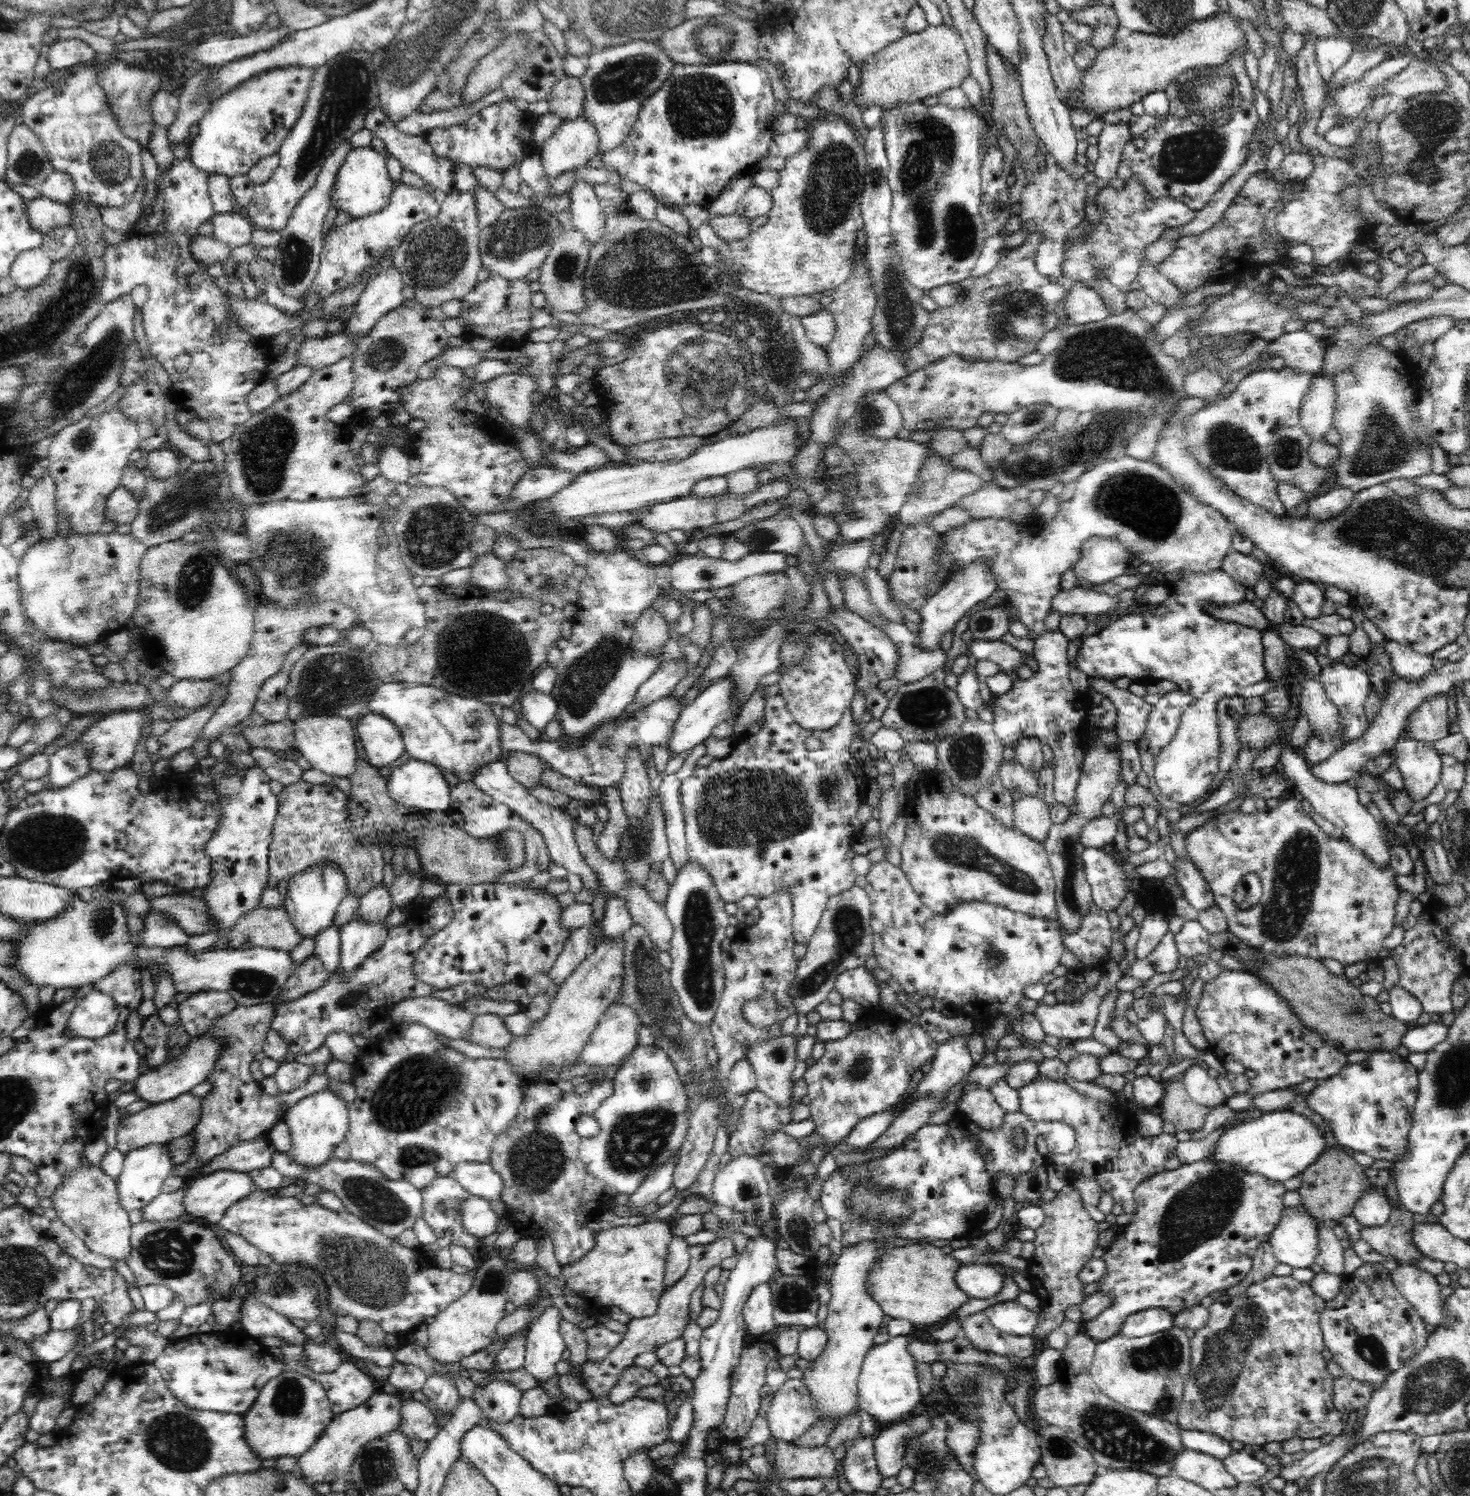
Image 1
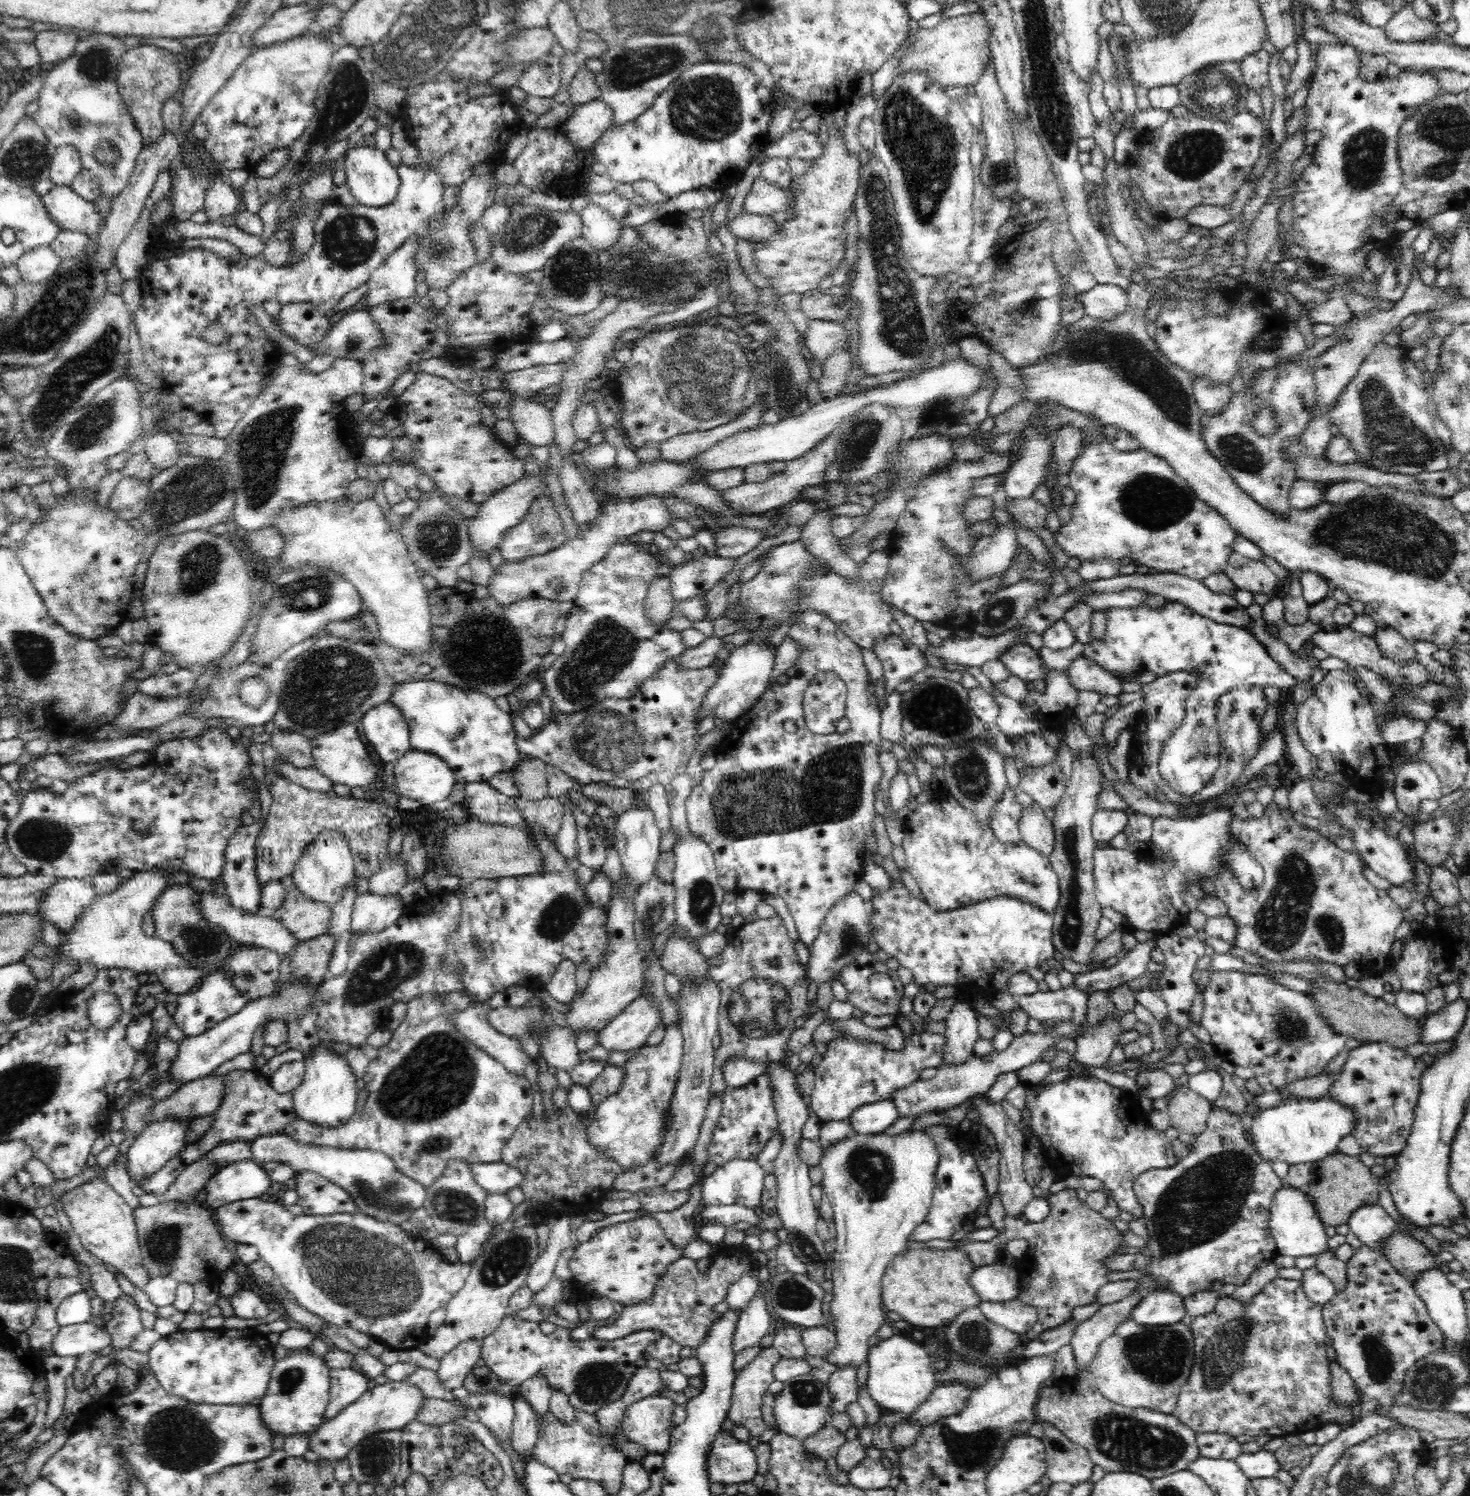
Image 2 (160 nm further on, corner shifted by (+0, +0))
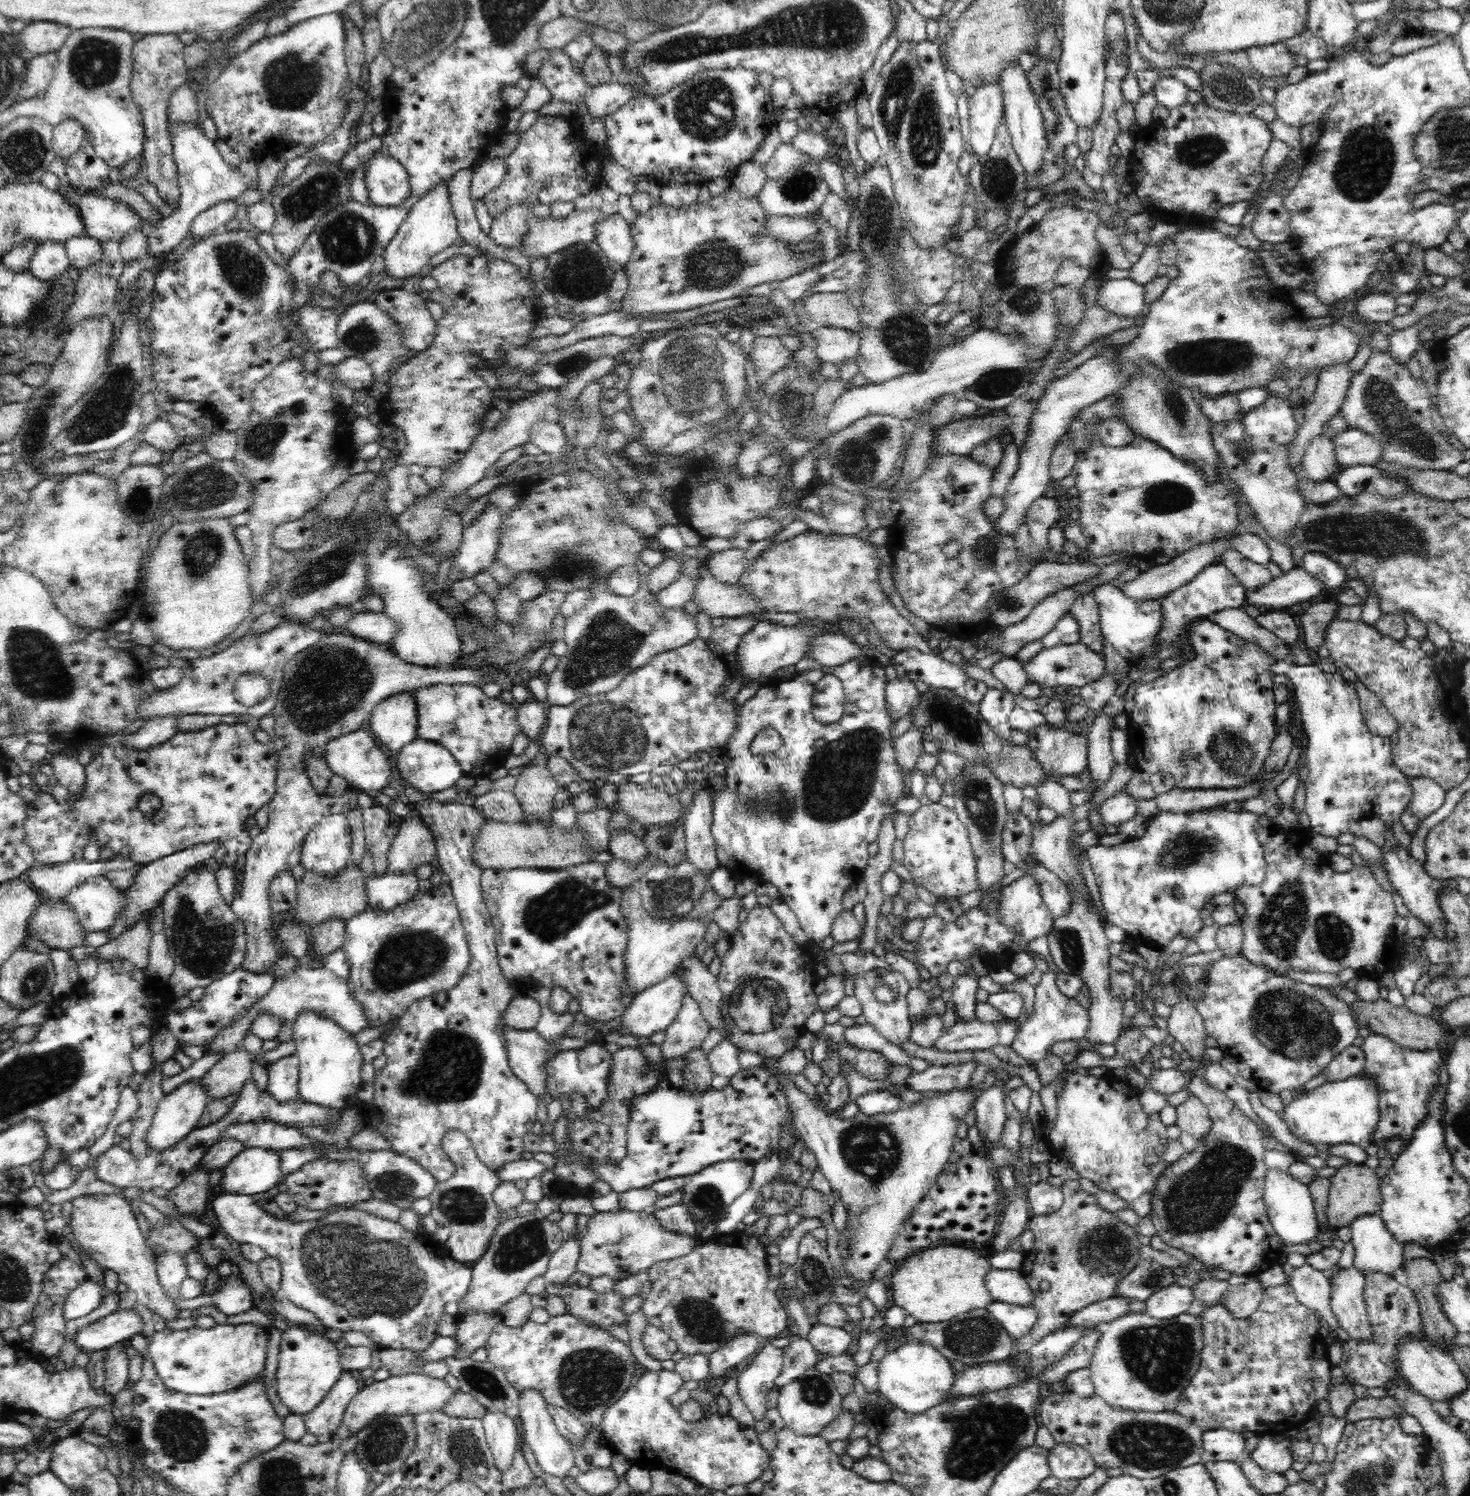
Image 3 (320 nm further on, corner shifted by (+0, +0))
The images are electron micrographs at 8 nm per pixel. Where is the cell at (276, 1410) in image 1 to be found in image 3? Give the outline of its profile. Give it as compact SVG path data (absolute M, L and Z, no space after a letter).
M290 1323L282 1333L275 1384L277 1394L290 1414L302 1417L310 1414L344 1371L340 1364L340 1350L317 1329Z

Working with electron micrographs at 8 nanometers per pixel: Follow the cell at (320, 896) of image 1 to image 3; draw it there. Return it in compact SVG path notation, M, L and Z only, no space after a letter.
M328 815L308 832L300 861L306 871L335 877L351 862L352 832L346 815Z

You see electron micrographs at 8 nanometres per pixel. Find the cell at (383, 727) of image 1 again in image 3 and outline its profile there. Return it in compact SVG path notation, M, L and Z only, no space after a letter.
M411 692L389 696L368 717L367 729L394 754L417 739L418 711Z

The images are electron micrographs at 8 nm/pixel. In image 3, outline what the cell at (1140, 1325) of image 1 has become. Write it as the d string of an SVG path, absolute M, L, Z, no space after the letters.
M1174 1283L1154 1292L1145 1300L1145 1313L1157 1319L1172 1318L1186 1313L1193 1300L1191 1287Z

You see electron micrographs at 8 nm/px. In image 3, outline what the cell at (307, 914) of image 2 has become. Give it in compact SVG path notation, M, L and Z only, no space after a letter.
M352 862L347 864L335 877L324 877L314 871L306 871L298 881L298 894L296 894L295 917L298 923L308 924L312 927L324 924L325 920L340 917L347 922L354 915L362 912L368 904L366 895L366 873L360 865Z

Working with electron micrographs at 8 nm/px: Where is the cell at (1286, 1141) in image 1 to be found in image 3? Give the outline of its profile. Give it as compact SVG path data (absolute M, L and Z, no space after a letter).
M1360 1072L1346 1080L1338 1080L1332 1084L1322 1084L1303 1095L1295 1096L1294 1100L1285 1106L1280 1117L1285 1120L1295 1134L1308 1144L1321 1142L1324 1144L1357 1144L1366 1147L1372 1143L1372 1136L1380 1118L1378 1111L1378 1084L1371 1074Z

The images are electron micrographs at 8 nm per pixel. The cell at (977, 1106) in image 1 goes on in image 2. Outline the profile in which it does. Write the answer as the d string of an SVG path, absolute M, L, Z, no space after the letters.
M976 1095L970 1108L976 1107L983 1123L995 1136L996 1147L1000 1149L999 1160L999 1185L998 1192L1001 1202L1008 1217L1021 1219L1028 1203L1035 1197L1032 1187L1028 1184L1024 1176L1023 1152L1027 1147L1026 1137L1017 1129L1017 1123L1010 1119L1000 1102L990 1102L985 1095Z

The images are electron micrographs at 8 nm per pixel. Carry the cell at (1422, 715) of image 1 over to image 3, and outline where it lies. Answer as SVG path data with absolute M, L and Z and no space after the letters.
M1356 680L1354 683L1368 731L1376 737L1382 736L1383 738L1396 734L1398 730L1396 719L1389 713L1382 701L1366 688L1363 682Z

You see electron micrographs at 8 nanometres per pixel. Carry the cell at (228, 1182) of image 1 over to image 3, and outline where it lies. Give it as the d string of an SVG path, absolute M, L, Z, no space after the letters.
M245 1148L225 1167L221 1192L239 1195L267 1192L282 1180L280 1152Z

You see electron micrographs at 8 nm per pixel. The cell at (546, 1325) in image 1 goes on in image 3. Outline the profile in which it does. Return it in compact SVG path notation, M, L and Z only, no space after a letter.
M524 1390L520 1392L519 1416L524 1426L525 1442L535 1455L535 1460L540 1469L560 1479L564 1479L568 1471L575 1466L573 1446L568 1443L559 1433L552 1416L548 1413L548 1403L542 1398L537 1390Z

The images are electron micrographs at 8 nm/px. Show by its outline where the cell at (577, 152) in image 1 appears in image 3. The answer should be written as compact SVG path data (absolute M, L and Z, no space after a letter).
M614 80L599 84L586 96L586 107L593 118L605 120L610 114L614 114L620 106L624 106L632 98L630 84L622 84L620 80Z

